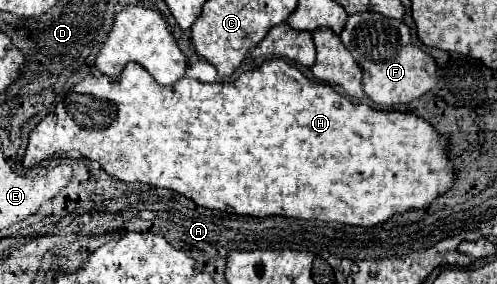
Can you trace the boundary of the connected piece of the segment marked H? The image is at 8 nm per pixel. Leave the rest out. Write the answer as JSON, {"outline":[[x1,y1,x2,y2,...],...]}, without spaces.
{"outline":[[271,58,265,60,259,68,243,72,233,82,215,82,215,84,203,84,191,78,181,78,173,86,161,86,151,78,147,70,139,64,127,64,123,70,123,76,119,80,109,76,87,76,83,82,79,82,73,90,67,92,65,100,55,106,55,110,41,120,41,124,31,132,29,146,23,158,25,168,35,168,49,156,57,152,71,152,77,150,83,158,95,160,107,174,115,176,123,182,141,182,149,186,169,188,185,198,193,200,195,204,211,210,223,210,233,214,247,214,255,218,265,216,289,216,289,218,301,218,301,220,321,220,321,222,341,222,347,226,377,226,381,222,387,222,395,214,405,214,409,210,427,208,437,196,445,194,457,180,455,168,449,160,449,142,423,118,413,116,409,112,381,112,373,110,367,104,355,104,349,98,335,92,329,84,313,82,305,78,295,66,287,64,283,58]]}

